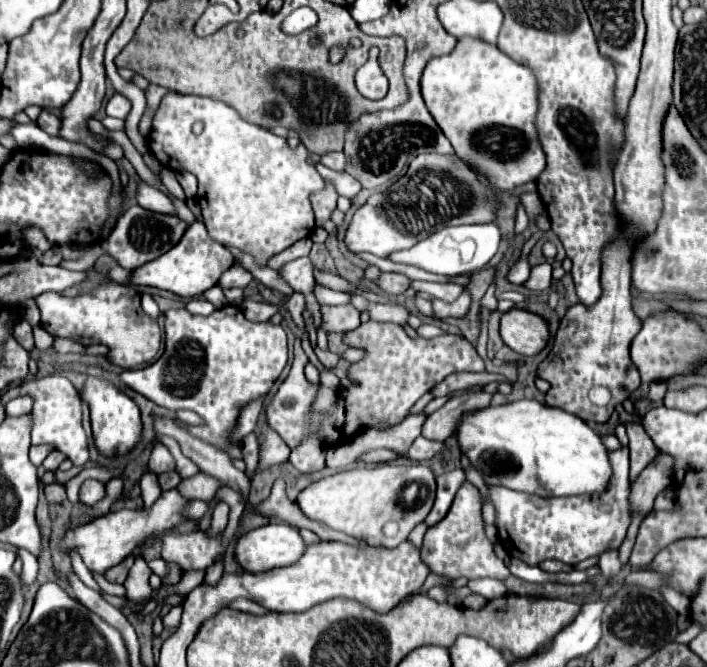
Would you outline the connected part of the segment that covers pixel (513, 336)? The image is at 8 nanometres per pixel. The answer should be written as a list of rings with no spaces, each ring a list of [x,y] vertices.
[[[510,310],[500,320],[500,336],[506,346],[522,356],[538,354],[550,338],[550,328],[544,318],[526,310]]]

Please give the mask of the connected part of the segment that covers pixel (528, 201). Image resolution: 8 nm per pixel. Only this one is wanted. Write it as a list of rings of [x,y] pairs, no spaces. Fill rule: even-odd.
[[[526,192],[524,196],[520,196],[520,200],[522,200],[522,204],[526,206],[526,212],[528,212],[528,218],[530,218],[530,222],[534,222],[534,218],[544,210],[544,206],[542,206],[542,200],[540,200],[540,196],[538,196],[538,192]]]

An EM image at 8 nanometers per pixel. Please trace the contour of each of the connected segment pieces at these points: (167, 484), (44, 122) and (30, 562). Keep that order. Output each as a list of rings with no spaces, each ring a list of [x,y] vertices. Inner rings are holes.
[[[176,471],[163,473],[159,475],[158,478],[162,491],[176,488],[182,480]]]
[[[42,110],[36,124],[46,132],[46,134],[52,134],[52,136],[58,136],[58,130],[60,130],[60,118],[56,118],[54,114],[50,114],[48,110]]]
[[[20,550],[18,556],[22,558],[22,564],[24,564],[20,578],[30,586],[30,584],[36,580],[36,576],[38,576],[38,560],[36,560],[36,556],[32,556],[28,550]]]

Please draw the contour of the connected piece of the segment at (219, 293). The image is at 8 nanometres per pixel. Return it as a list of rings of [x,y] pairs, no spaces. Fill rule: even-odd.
[[[218,284],[206,290],[203,293],[203,296],[206,298],[206,300],[212,303],[216,309],[221,309],[228,304],[222,288]]]

